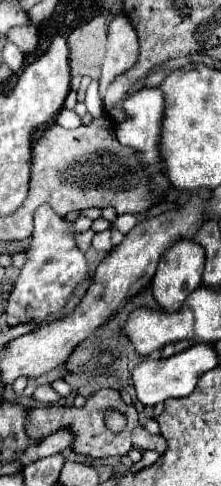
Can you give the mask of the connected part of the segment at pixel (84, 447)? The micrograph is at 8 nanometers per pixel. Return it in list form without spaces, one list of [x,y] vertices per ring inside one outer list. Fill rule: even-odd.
[[[99,390],[93,396],[87,398],[83,408],[63,408],[63,406],[51,406],[51,408],[31,408],[27,412],[27,422],[25,422],[25,432],[27,436],[33,440],[41,440],[47,438],[49,434],[69,428],[75,434],[75,440],[71,442],[71,450],[83,456],[91,456],[91,458],[109,458],[109,456],[125,456],[131,446],[133,448],[141,448],[141,450],[157,450],[159,454],[163,454],[167,450],[167,442],[161,434],[149,434],[145,428],[141,428],[139,420],[137,420],[137,410],[135,406],[127,406],[117,390]],[[107,410],[119,410],[121,414],[125,414],[127,418],[127,426],[121,432],[111,432],[107,430],[105,422],[99,420],[99,416],[105,416]]]

